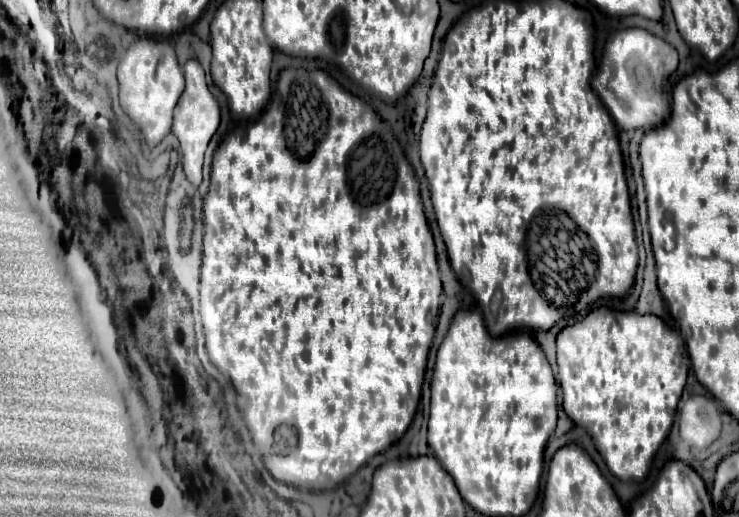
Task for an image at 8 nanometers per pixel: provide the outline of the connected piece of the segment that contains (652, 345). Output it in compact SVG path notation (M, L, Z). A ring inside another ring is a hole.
M601 306L557 334L557 364L567 416L593 436L597 450L619 480L645 478L651 458L673 426L677 402L687 380L689 358L681 334L669 328L659 316L637 314L635 310L613 312Z

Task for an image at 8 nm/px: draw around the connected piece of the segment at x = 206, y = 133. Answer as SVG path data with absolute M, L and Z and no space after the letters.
M189 60L185 66L185 90L175 106L175 114L173 114L173 134L179 138L181 142L181 152L183 152L183 170L185 176L191 184L199 186L201 184L201 166L203 166L203 154L205 148L211 140L211 136L215 134L217 126L219 126L219 102L217 98L211 94L207 80L205 80L205 70L199 64L199 60Z

